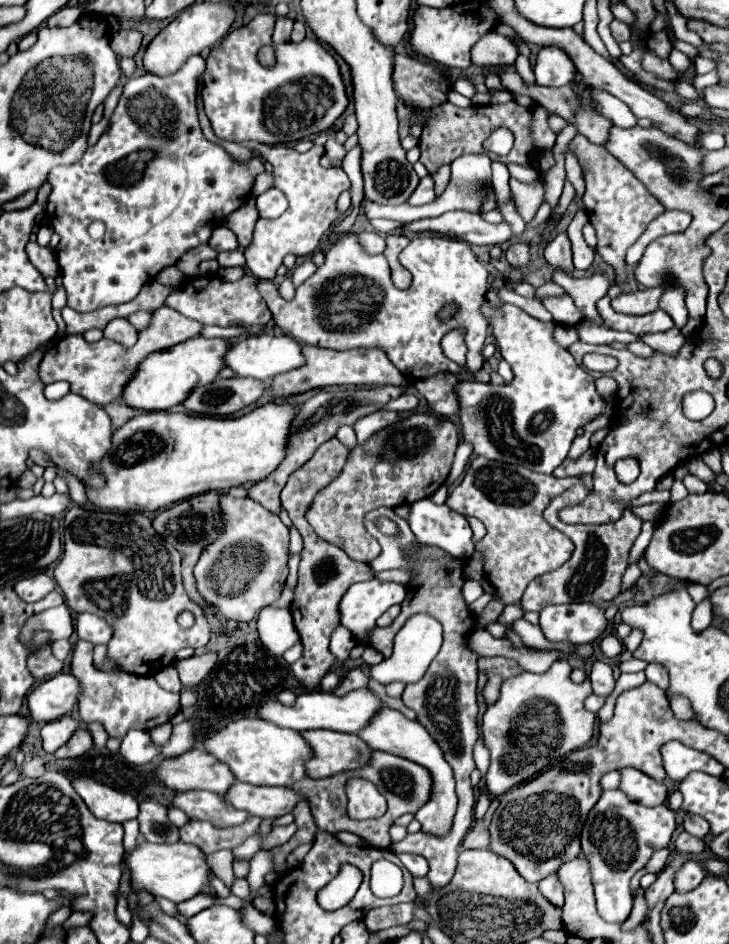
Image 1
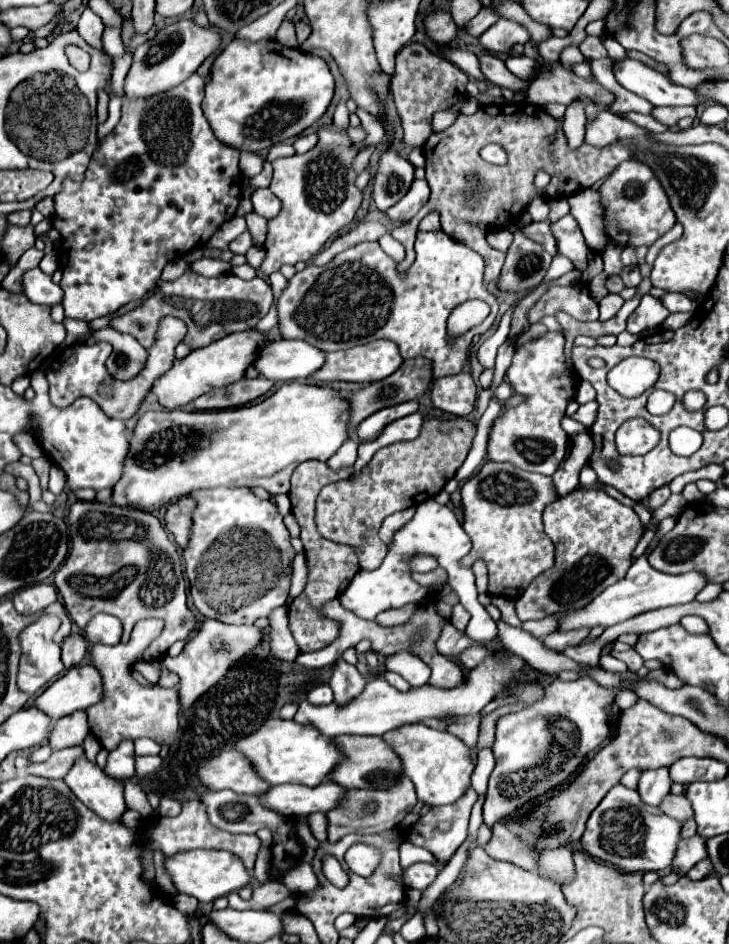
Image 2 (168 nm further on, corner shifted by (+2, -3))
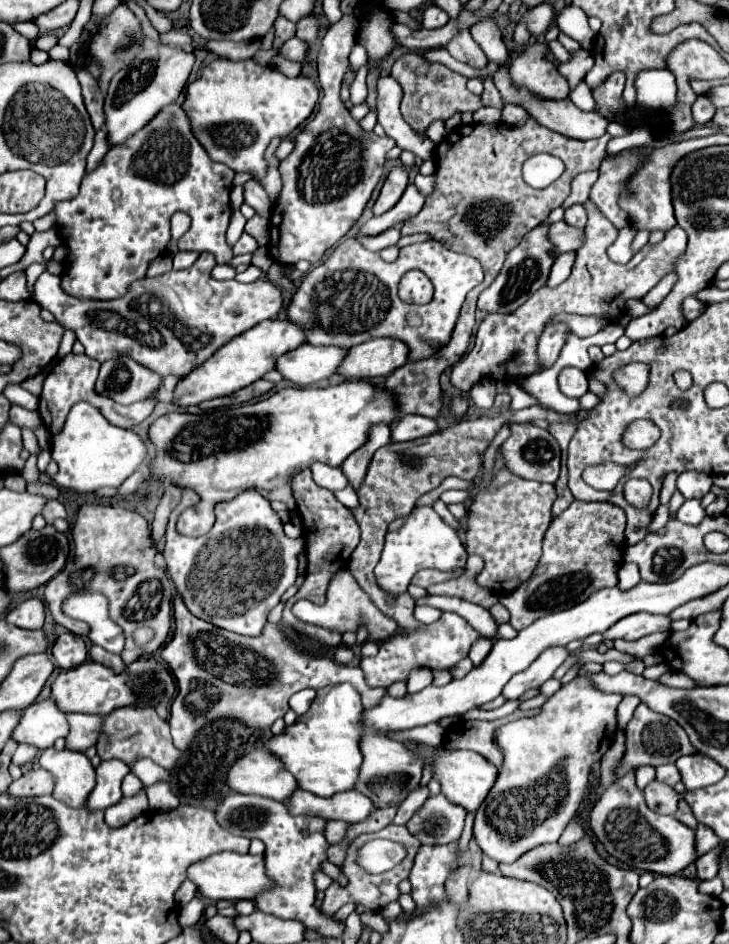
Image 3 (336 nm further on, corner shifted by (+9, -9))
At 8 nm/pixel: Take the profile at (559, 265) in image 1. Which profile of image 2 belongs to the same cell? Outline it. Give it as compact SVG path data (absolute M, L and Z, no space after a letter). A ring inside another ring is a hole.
M568 213L562 219L558 219L552 225L552 233L558 241L558 251L566 255L578 271L584 271L588 267L588 245L582 237L580 225L576 223L574 215Z

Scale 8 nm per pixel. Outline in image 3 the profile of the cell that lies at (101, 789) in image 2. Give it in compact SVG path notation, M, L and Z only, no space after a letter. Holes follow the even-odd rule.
M49 747L43 751L39 763L55 775L55 799L69 807L83 807L87 803L89 793L95 787L95 769L83 753L69 749L55 751Z

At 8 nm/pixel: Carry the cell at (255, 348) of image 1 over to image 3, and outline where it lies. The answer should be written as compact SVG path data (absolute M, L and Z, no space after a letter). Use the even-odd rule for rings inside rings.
M305 343L301 349L293 349L277 357L275 369L283 375L285 381L305 387L333 375L345 355L347 351L339 347L313 347Z

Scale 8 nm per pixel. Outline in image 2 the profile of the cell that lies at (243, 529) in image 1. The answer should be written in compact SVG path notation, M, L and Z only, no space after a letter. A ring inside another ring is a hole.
M250 487L200 489L192 491L192 499L196 499L196 509L192 511L190 539L182 549L182 557L186 563L184 571L190 581L190 595L194 605L204 617L210 619L230 625L254 625L256 619L268 617L288 599L292 561L296 551L290 545L290 533L284 525L284 517L272 501L256 497Z

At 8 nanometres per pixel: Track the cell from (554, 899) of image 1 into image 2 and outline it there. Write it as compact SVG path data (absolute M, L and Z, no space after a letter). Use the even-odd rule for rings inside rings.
M564 845L560 849L546 849L540 853L540 875L552 879L554 883L570 881L574 877L572 849Z

